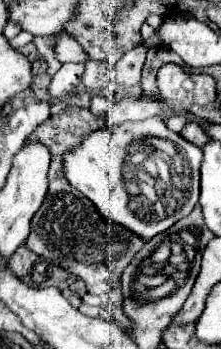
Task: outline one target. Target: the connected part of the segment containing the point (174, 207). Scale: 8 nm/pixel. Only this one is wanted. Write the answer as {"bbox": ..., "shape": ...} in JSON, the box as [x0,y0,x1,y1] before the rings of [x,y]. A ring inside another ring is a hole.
{"bbox":[65,118,201,242],"shape":[[[147,118],[141,122],[123,122],[121,126],[101,128],[85,136],[79,148],[71,150],[65,156],[65,178],[73,188],[79,188],[83,196],[87,196],[99,214],[105,220],[121,224],[131,230],[145,242],[155,234],[169,230],[177,220],[185,218],[199,200],[199,162],[201,150],[189,142],[185,142],[179,134],[169,132],[161,118]],[[147,138],[161,138],[173,142],[177,154],[171,162],[171,180],[169,186],[157,186],[157,182],[147,174],[133,174],[129,168],[125,170],[129,160],[129,148]],[[135,202],[135,212],[131,212],[129,204]]]}

